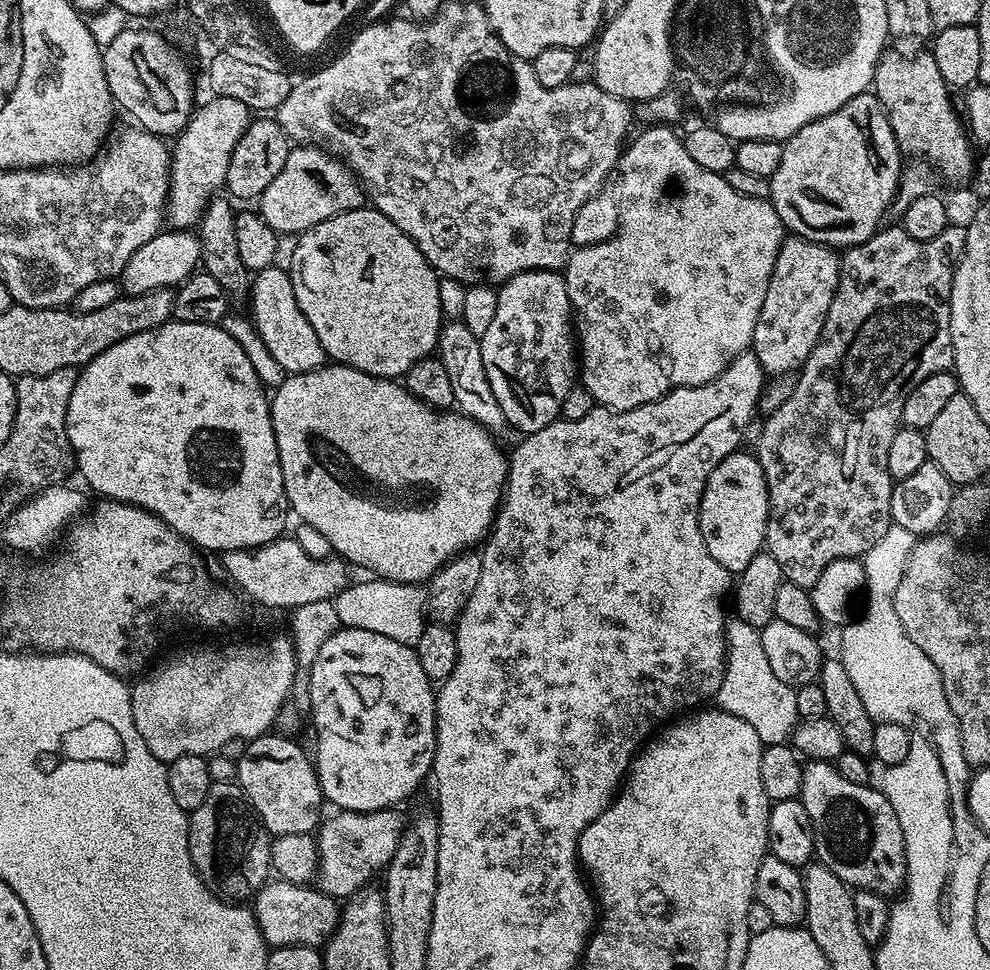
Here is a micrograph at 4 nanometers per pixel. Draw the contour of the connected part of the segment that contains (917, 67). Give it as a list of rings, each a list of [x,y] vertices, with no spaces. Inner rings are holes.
[[[924,50],[917,56],[885,51],[876,67],[872,88],[888,115],[901,153],[917,152],[920,155],[917,157],[923,158],[935,169],[939,179],[941,176],[952,184],[960,184],[963,180],[965,183],[971,177],[974,144],[957,105],[956,108],[952,105],[953,93],[942,74],[938,74],[931,51]]]

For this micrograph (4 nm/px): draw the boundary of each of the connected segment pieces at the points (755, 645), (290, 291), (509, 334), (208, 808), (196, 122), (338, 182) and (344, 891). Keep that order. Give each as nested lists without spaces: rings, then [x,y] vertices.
[[[739,618],[727,621],[724,639],[728,645],[728,655],[724,662],[722,686],[716,691],[714,700],[720,711],[734,714],[742,718],[742,722],[750,722],[761,744],[783,744],[791,737],[798,723],[796,688],[780,682],[773,673],[762,648],[760,633],[761,629]]]
[[[280,267],[264,268],[251,277],[252,327],[266,344],[267,350],[270,350],[271,357],[282,366],[286,374],[322,368],[326,363],[322,342],[318,342],[318,334],[314,334],[314,326],[306,322],[306,314],[302,314],[302,306],[298,306],[298,298],[294,298],[294,282],[289,269]]]
[[[530,270],[514,274],[499,285],[498,311],[494,313],[486,334],[480,336],[480,349],[490,390],[498,406],[502,406],[502,414],[509,425],[513,429],[516,427],[520,434],[550,426],[550,422],[560,416],[562,402],[566,402],[566,394],[570,394],[578,380],[578,344],[574,339],[574,313],[563,275],[559,271]]]
[[[213,783],[202,806],[190,813],[188,841],[196,873],[221,900],[251,901],[269,879],[270,836],[254,815],[239,783]]]
[[[212,96],[201,108],[199,105],[193,111],[188,125],[175,137],[170,148],[172,173],[168,187],[166,220],[173,229],[192,230],[199,225],[204,207],[225,187],[224,179],[230,166],[230,154],[234,154],[234,146],[238,146],[238,138],[242,138],[249,123],[250,109],[246,102],[238,102],[235,98]]]
[[[297,143],[289,147],[282,171],[274,177],[274,182],[270,182],[270,186],[266,186],[266,190],[258,198],[258,211],[260,217],[266,222],[266,226],[270,226],[277,234],[285,234],[284,232],[299,234],[318,226],[318,222],[326,222],[326,218],[334,218],[338,214],[361,207],[365,200],[364,189],[356,179],[356,173],[348,167],[345,161],[339,156],[332,155],[323,147]]]
[[[384,808],[380,812],[337,811],[318,828],[318,887],[333,898],[347,898],[361,891],[387,868],[390,858],[406,827],[406,816],[400,810]]]

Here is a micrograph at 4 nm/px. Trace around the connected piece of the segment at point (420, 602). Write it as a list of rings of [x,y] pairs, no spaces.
[[[364,578],[361,584],[349,583],[334,597],[338,618],[346,628],[374,630],[374,634],[386,634],[394,642],[415,645],[426,623],[426,592],[419,584],[403,584],[397,580]]]

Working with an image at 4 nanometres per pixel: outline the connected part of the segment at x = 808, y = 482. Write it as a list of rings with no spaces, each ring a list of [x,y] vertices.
[[[949,223],[938,238],[929,240],[915,240],[906,234],[902,226],[896,228],[881,227],[866,242],[856,244],[853,248],[843,249],[840,256],[840,277],[837,292],[830,302],[829,312],[826,314],[825,324],[822,326],[820,340],[814,346],[809,358],[800,368],[796,376],[794,394],[779,410],[774,410],[763,421],[764,429],[760,432],[760,441],[756,444],[754,455],[760,461],[762,474],[766,478],[768,487],[768,534],[766,537],[766,551],[782,566],[782,574],[786,580],[794,581],[798,586],[811,590],[814,582],[822,576],[822,570],[830,566],[830,562],[838,562],[838,558],[855,560],[863,557],[865,552],[886,534],[892,524],[890,498],[892,497],[893,478],[888,465],[888,451],[890,442],[894,442],[894,434],[902,427],[906,398],[914,391],[914,386],[922,382],[929,374],[949,371],[954,364],[954,350],[952,349],[952,331],[950,330],[950,306],[948,299],[952,296],[952,283],[956,273],[956,261],[964,252],[966,246],[967,227]]]

